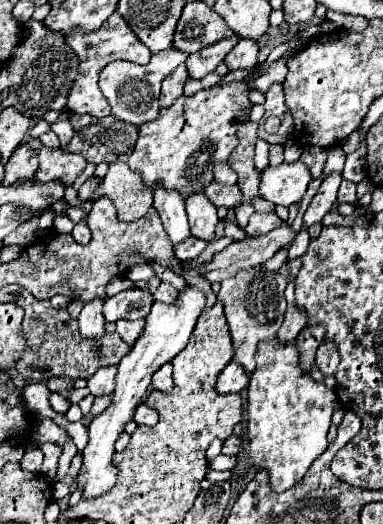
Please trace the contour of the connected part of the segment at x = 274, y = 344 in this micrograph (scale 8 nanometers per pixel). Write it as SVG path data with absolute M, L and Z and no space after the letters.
M277 338L261 342L255 352L257 368L247 386L247 460L253 468L269 474L269 484L275 494L295 486L311 462L327 448L327 430L331 414L339 406L333 390L313 382L299 370L295 344L279 344Z

